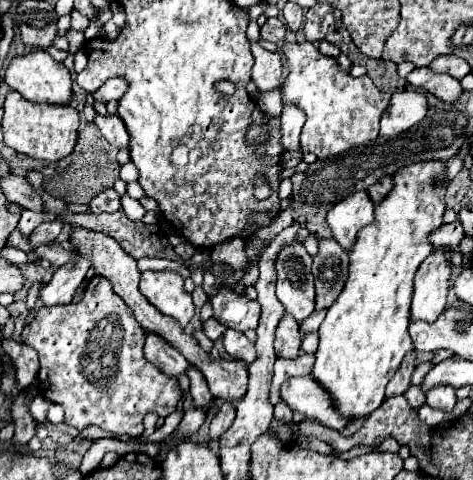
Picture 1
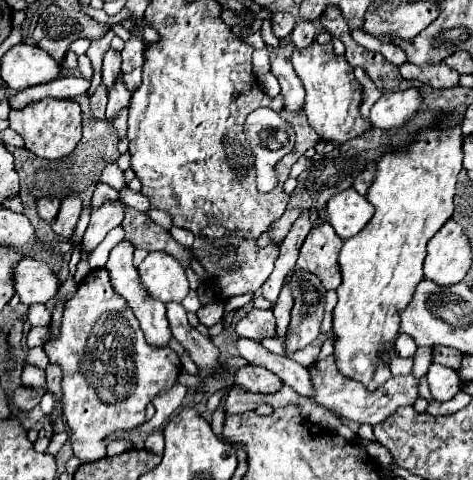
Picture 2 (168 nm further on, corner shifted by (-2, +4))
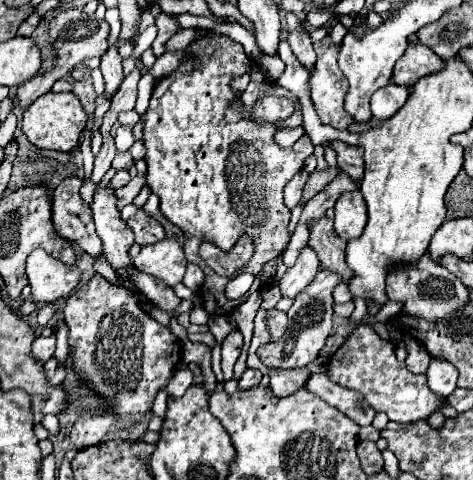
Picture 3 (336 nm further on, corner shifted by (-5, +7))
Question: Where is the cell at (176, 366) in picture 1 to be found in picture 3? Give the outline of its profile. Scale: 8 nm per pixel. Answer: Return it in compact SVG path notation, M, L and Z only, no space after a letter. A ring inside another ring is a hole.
M102 188L94 194L92 202L92 214L96 224L96 234L100 236L104 244L104 256L114 268L120 284L130 292L130 296L136 296L140 300L140 306L144 306L144 312L150 312L154 304L150 300L144 300L142 292L132 284L132 278L128 276L128 268L132 268L130 258L130 246L134 244L134 234L128 230L128 226L120 220L120 212L116 208L116 196L112 194L112 188Z

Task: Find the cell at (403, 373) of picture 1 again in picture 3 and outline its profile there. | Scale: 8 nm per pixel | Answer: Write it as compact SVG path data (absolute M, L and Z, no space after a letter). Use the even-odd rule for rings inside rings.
M362 324L332 354L326 376L344 388L358 390L376 412L386 412L394 422L410 424L416 420L426 420L428 414L438 410L438 404L444 398L430 392L426 376L410 372L406 364L396 358L394 348L396 344L392 340L382 340L374 330L370 330L370 326Z

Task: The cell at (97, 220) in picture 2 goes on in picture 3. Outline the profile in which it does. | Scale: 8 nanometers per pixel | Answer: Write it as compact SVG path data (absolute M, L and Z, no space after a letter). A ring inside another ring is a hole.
M134 176L124 188L118 188L114 190L114 196L118 198L118 208L122 210L124 206L128 206L140 192L140 188L146 184L146 178L144 176Z

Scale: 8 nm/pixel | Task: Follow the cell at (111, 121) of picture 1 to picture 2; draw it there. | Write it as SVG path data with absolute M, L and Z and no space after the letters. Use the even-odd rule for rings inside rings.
M119 75L115 79L115 83L107 89L107 95L109 95L109 103L107 103L107 123L113 123L113 119L117 117L117 113L125 105L129 105L129 101L131 101L131 91L125 87L123 75Z

